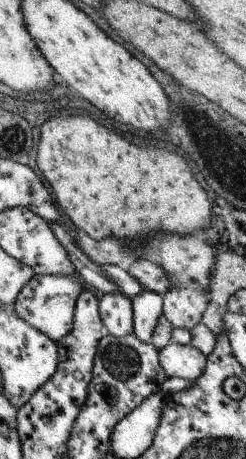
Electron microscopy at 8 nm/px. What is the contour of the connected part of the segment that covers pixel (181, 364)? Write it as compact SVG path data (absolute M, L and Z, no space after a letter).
M168 342L157 350L157 360L168 378L195 380L205 368L205 355L196 348L176 342Z

